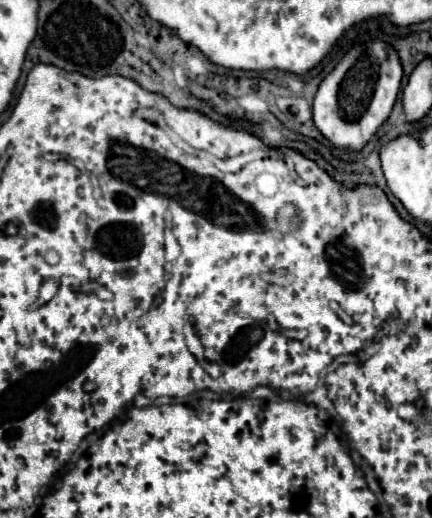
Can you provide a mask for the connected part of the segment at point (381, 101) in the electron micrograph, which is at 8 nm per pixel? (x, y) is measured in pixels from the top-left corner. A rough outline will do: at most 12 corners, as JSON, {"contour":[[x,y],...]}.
{"contour":[[350,48],[320,82],[314,124],[360,150],[402,82],[396,48]]}

